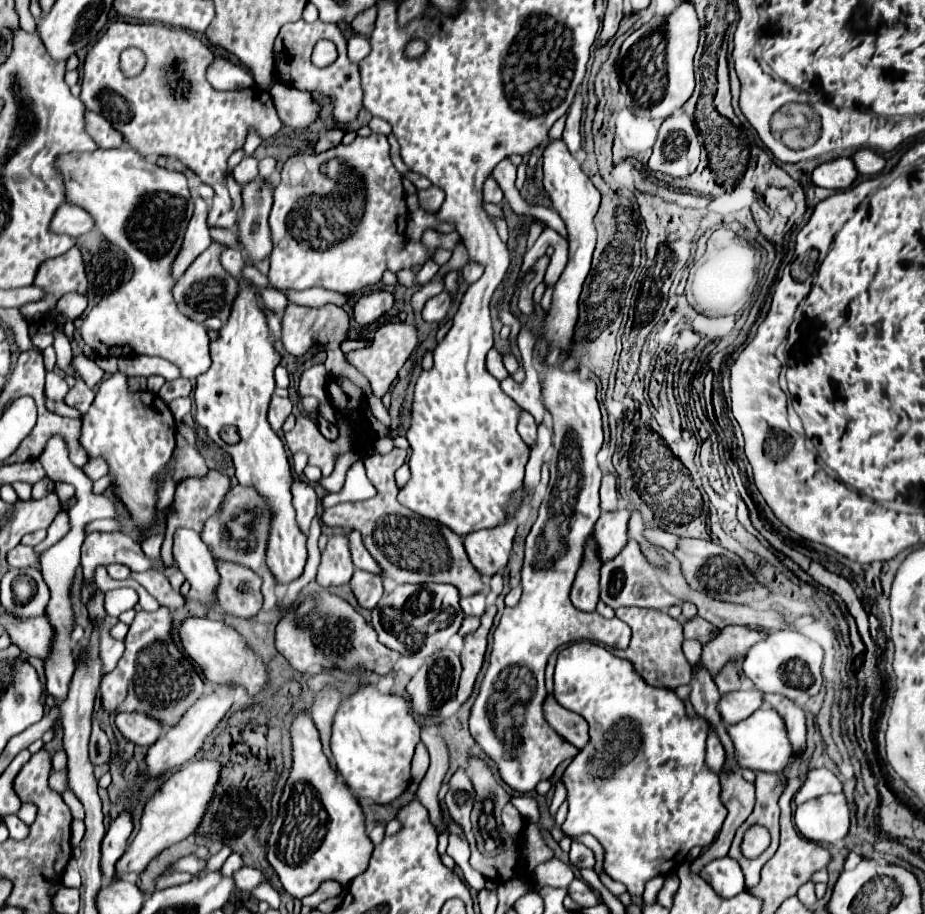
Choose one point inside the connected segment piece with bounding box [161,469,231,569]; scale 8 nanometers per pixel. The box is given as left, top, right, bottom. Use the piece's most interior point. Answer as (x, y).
(197, 499)

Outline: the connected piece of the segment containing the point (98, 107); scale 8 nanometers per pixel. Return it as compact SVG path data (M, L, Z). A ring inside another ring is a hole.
M113 21L107 31L97 39L97 43L87 51L83 63L83 83L81 83L81 101L87 111L103 115L117 131L127 139L127 145L141 155L167 155L185 163L193 173L201 177L203 183L215 189L213 207L209 211L209 225L215 229L237 229L241 217L241 185L227 169L227 159L239 147L243 147L249 127L255 127L263 139L275 135L281 129L281 119L277 117L275 105L267 91L245 89L245 91L217 91L207 81L207 69L215 61L213 47L199 39L189 29L169 27L161 23L127 23ZM137 47L145 53L145 67L139 75L127 77L121 71L119 57L125 49Z

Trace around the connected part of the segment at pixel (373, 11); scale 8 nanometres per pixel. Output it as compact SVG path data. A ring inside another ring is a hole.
M377 5L369 7L367 11L363 11L361 15L355 17L355 21L351 23L351 27L359 33L369 37L369 33L373 33L373 25L375 25L375 17L377 17Z

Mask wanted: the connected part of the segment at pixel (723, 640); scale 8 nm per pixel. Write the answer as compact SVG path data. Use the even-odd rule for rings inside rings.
M727 625L725 629L721 629L705 647L703 647L703 655L699 665L693 669L693 675L697 673L699 667L707 669L711 673L711 677L717 677L717 673L729 665L729 663L737 663L739 667L739 677L743 683L747 683L745 673L741 673L741 661L745 659L745 653L757 643L763 641L763 637L769 635L767 631L757 631L745 625Z

